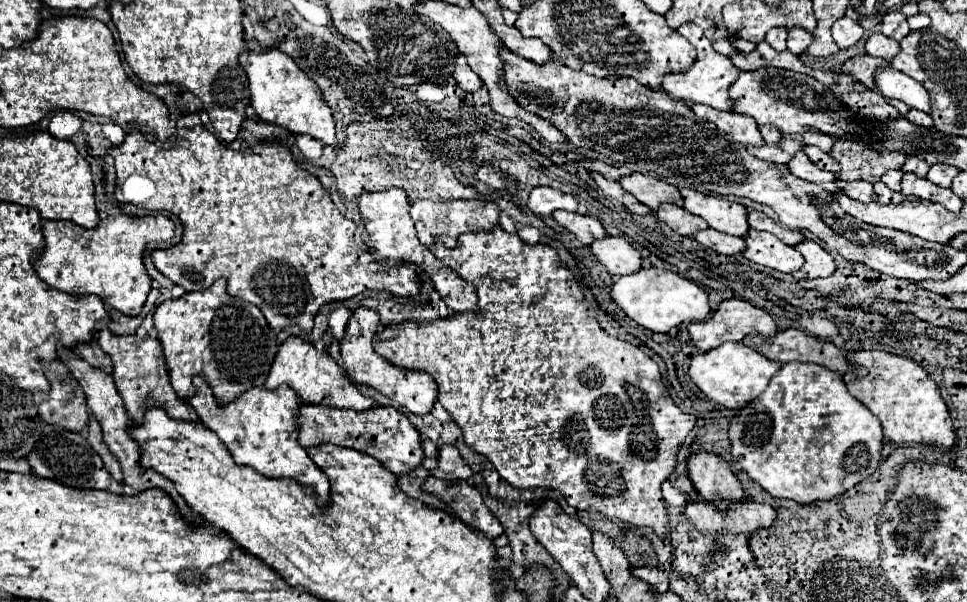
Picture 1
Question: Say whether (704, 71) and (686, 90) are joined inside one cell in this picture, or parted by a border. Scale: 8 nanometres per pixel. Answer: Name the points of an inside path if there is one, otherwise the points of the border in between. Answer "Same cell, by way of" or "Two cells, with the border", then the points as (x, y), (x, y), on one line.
Same cell, by way of (702, 88)

